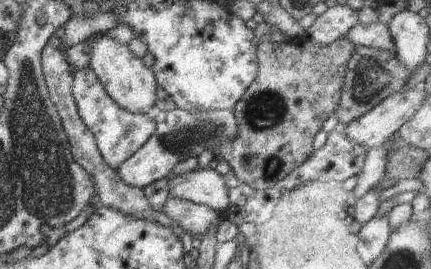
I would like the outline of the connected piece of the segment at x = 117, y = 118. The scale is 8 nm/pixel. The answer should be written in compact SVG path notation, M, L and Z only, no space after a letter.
M87 66L74 70L72 74L72 96L78 107L80 118L85 127L94 135L105 163L117 169L130 155L133 155L156 130L154 115L134 114L119 107L111 100L101 85L95 72Z

